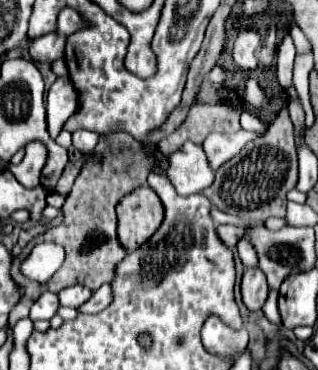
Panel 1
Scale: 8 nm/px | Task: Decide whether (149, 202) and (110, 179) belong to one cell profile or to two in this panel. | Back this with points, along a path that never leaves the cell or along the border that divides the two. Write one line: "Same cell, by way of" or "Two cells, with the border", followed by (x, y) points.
Two cells, with the border (126, 252), (126, 249), (121, 247), (117, 237), (116, 206), (125, 195), (147, 183)

